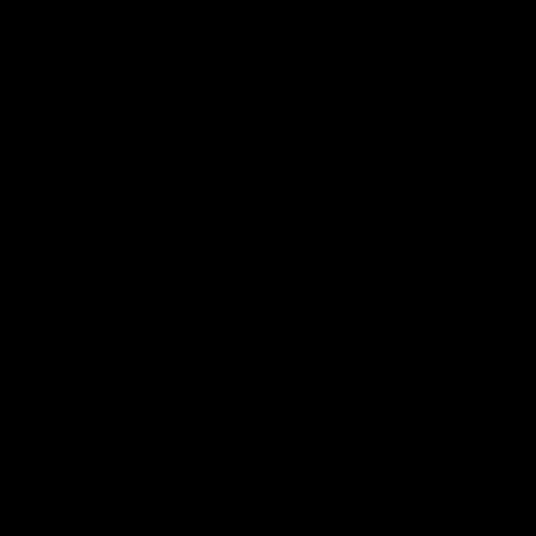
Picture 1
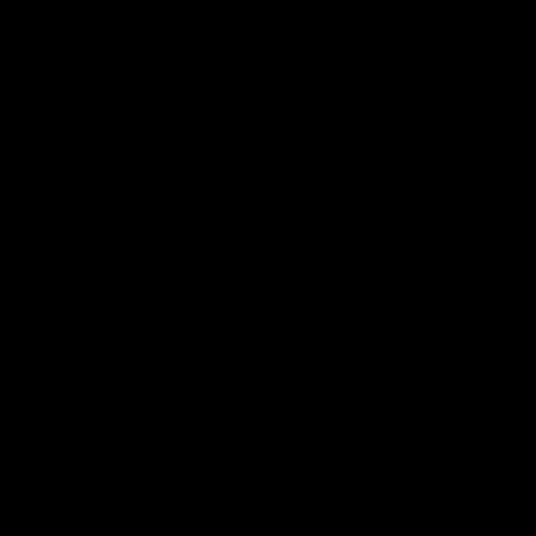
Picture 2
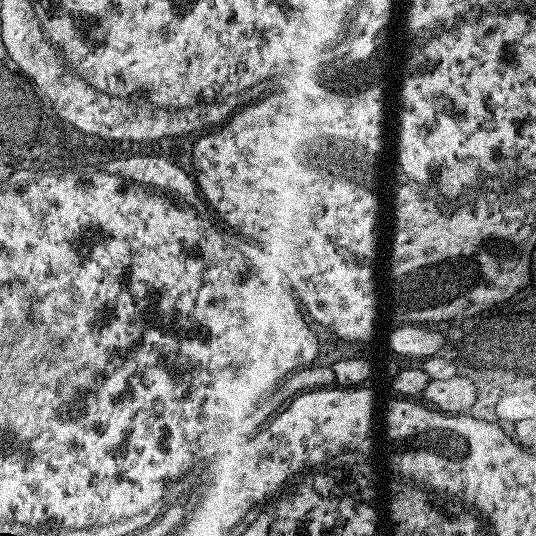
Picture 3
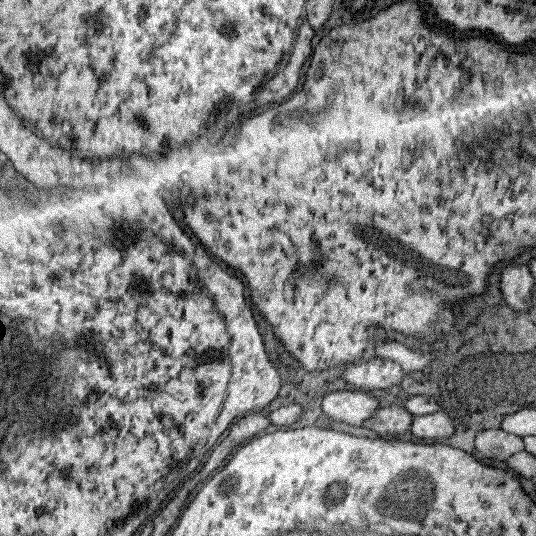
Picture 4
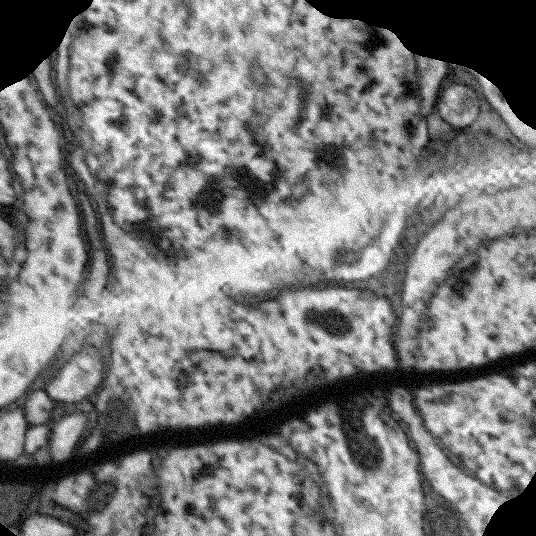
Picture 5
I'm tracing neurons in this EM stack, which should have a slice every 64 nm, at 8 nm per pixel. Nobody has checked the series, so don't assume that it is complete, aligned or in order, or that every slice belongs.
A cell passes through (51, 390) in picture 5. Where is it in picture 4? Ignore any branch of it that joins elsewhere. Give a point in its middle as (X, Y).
(341, 407)

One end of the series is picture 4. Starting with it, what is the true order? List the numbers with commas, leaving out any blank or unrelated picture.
4, 3, 5

